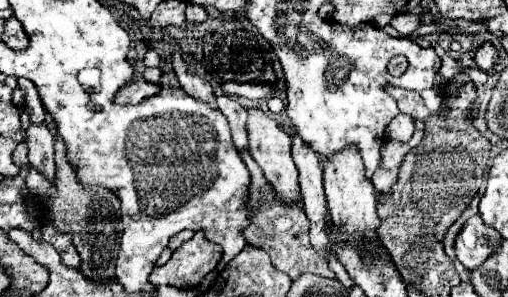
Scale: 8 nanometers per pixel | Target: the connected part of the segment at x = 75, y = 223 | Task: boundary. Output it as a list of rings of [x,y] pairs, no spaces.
[[[55,121],[49,123],[49,129],[55,133],[55,163],[57,163],[57,203],[49,205],[53,221],[59,221],[61,227],[73,233],[73,243],[81,255],[81,271],[93,281],[107,281],[115,277],[115,261],[121,245],[121,201],[117,195],[99,185],[83,185],[77,177],[77,169],[67,159],[67,145],[57,133]]]

